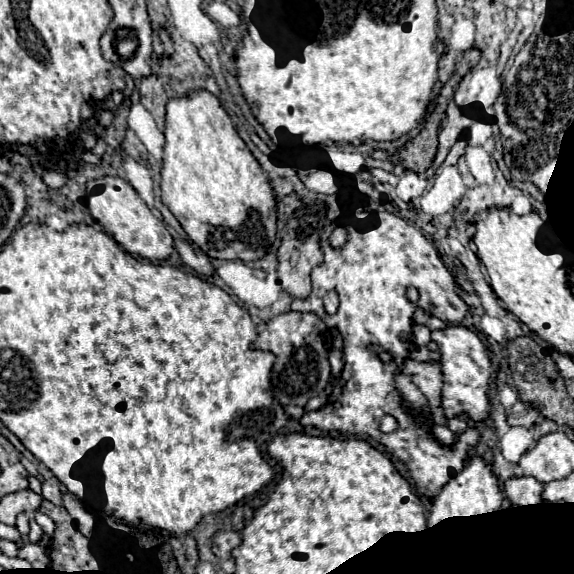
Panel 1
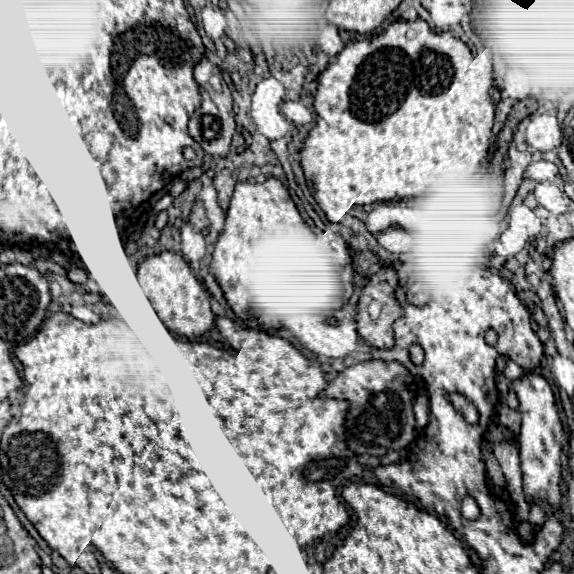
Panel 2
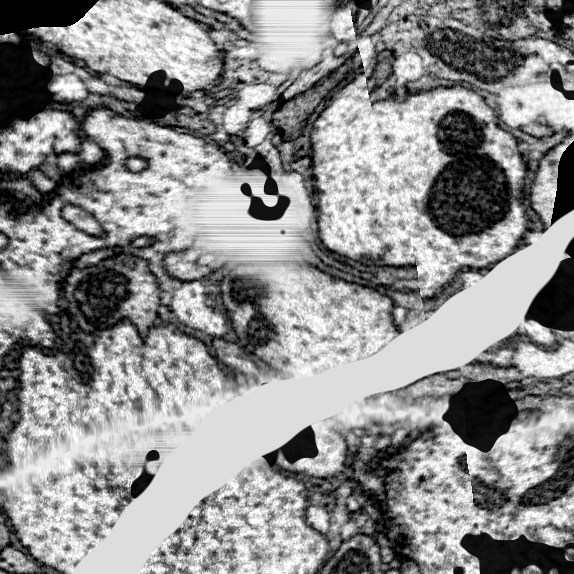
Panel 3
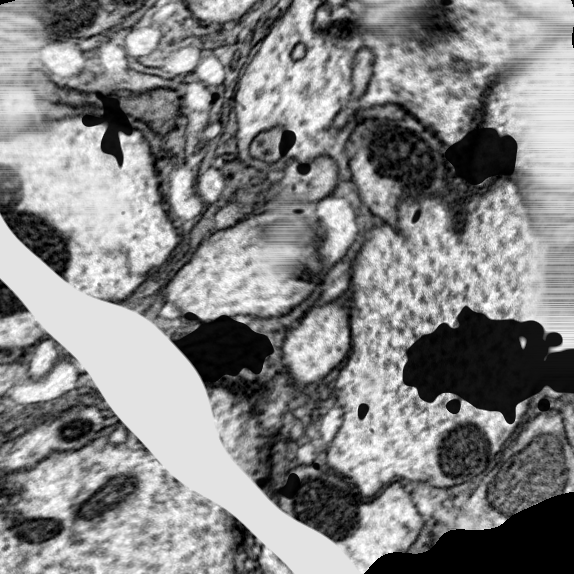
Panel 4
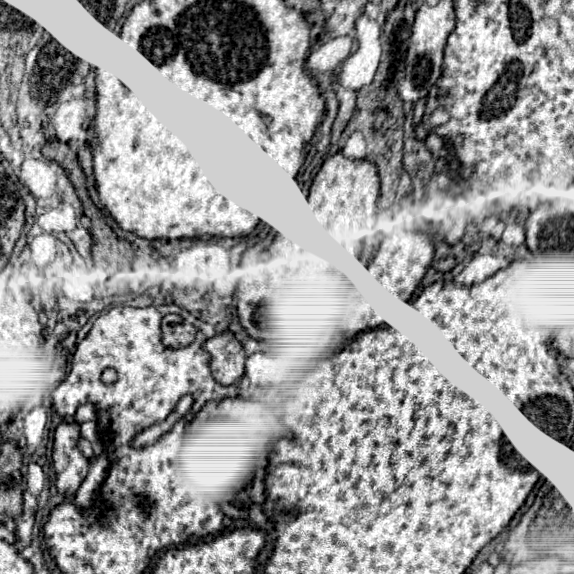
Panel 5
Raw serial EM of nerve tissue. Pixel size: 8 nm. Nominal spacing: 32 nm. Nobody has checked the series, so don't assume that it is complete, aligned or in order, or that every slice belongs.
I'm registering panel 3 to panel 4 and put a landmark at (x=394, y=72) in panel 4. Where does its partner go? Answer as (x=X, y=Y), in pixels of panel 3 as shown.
(x=58, y=235)

